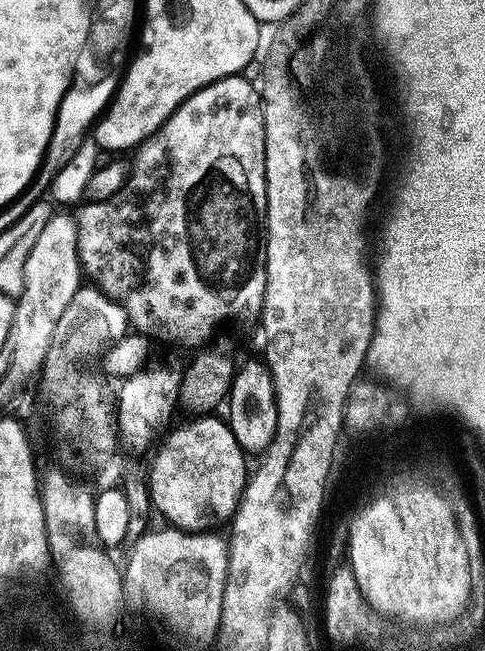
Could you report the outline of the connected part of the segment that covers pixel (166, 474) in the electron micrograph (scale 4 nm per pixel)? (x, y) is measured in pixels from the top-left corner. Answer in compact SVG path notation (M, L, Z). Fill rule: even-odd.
M216 414L197 415L189 424L180 424L160 444L156 457L147 465L147 484L151 507L165 516L169 525L183 530L208 530L215 520L227 521L236 515L240 495L250 475L246 453L235 441L227 423Z

